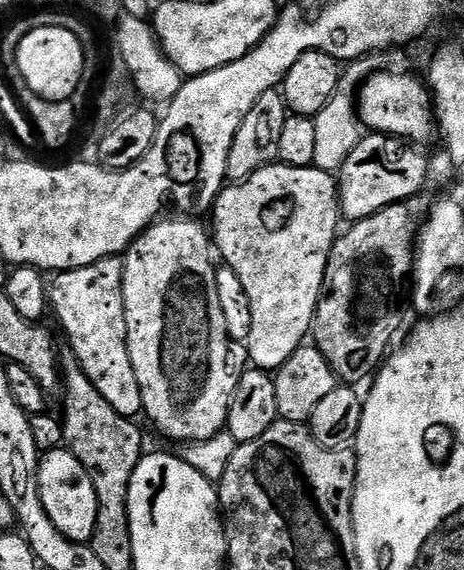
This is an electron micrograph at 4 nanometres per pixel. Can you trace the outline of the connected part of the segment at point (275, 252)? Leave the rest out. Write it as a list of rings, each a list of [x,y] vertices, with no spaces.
[[[278,162],[266,164],[264,168],[254,172],[248,180],[227,184],[214,202],[213,217],[214,216],[214,247],[217,249],[218,255],[219,252],[223,255],[224,262],[235,271],[235,276],[239,279],[239,284],[243,287],[244,294],[247,295],[247,304],[251,307],[251,340],[249,339],[249,344],[253,351],[249,356],[250,363],[254,365],[254,367],[264,370],[277,370],[285,362],[289,362],[289,358],[297,349],[304,347],[306,340],[303,339],[308,339],[311,331],[311,323],[315,320],[315,311],[317,310],[319,295],[323,293],[323,283],[325,282],[325,270],[329,262],[329,254],[333,250],[335,241],[341,232],[341,227],[339,228],[339,224],[341,225],[339,185],[336,177],[332,175],[332,173],[314,166],[309,168],[291,168],[287,164],[280,164]]]

